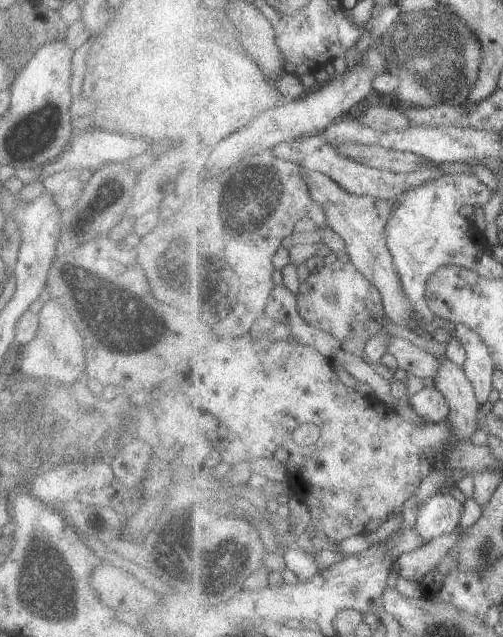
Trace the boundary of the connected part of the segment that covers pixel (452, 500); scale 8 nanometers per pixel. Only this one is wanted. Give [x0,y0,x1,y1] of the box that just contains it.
[415,488,464,543]

